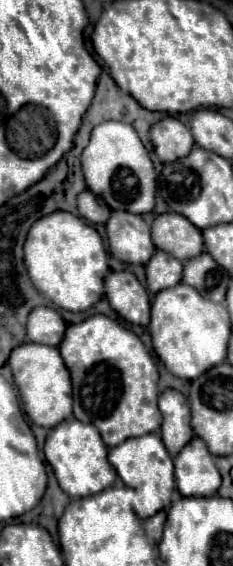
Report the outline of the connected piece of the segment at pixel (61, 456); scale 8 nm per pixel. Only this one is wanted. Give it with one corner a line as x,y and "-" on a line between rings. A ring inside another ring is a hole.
66,419
64,423
56,425
46,437
44,455
46,455
46,461
52,465
60,487
70,497
80,499
80,497
94,495
96,491
110,487
116,479
116,471
106,459
108,447
100,439
100,433
96,431
96,427
92,427
90,423
80,423
78,419

